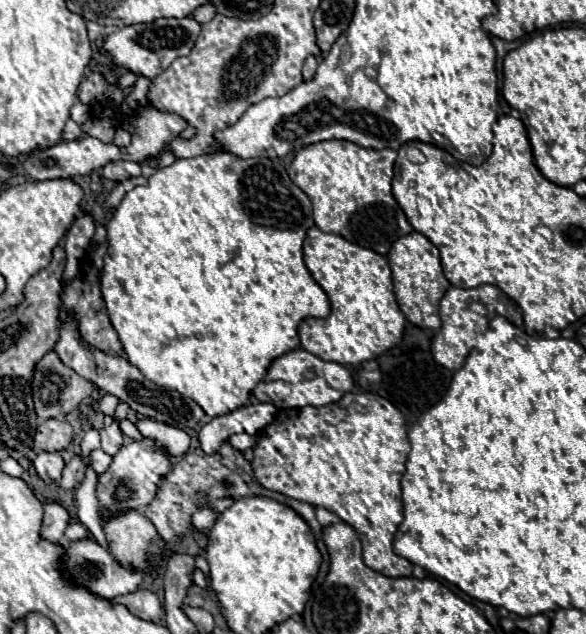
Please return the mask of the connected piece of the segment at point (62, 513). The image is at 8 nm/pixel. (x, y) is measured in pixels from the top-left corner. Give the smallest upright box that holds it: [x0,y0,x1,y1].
[41,504,69,542]

